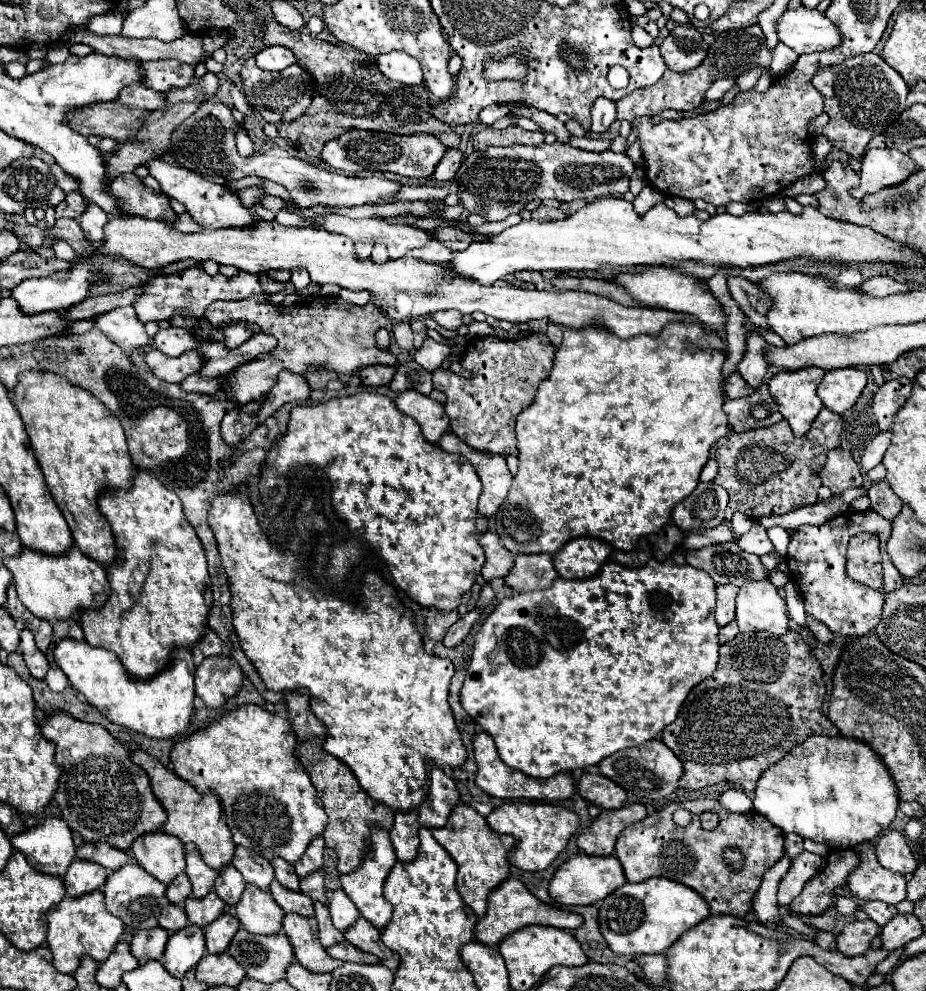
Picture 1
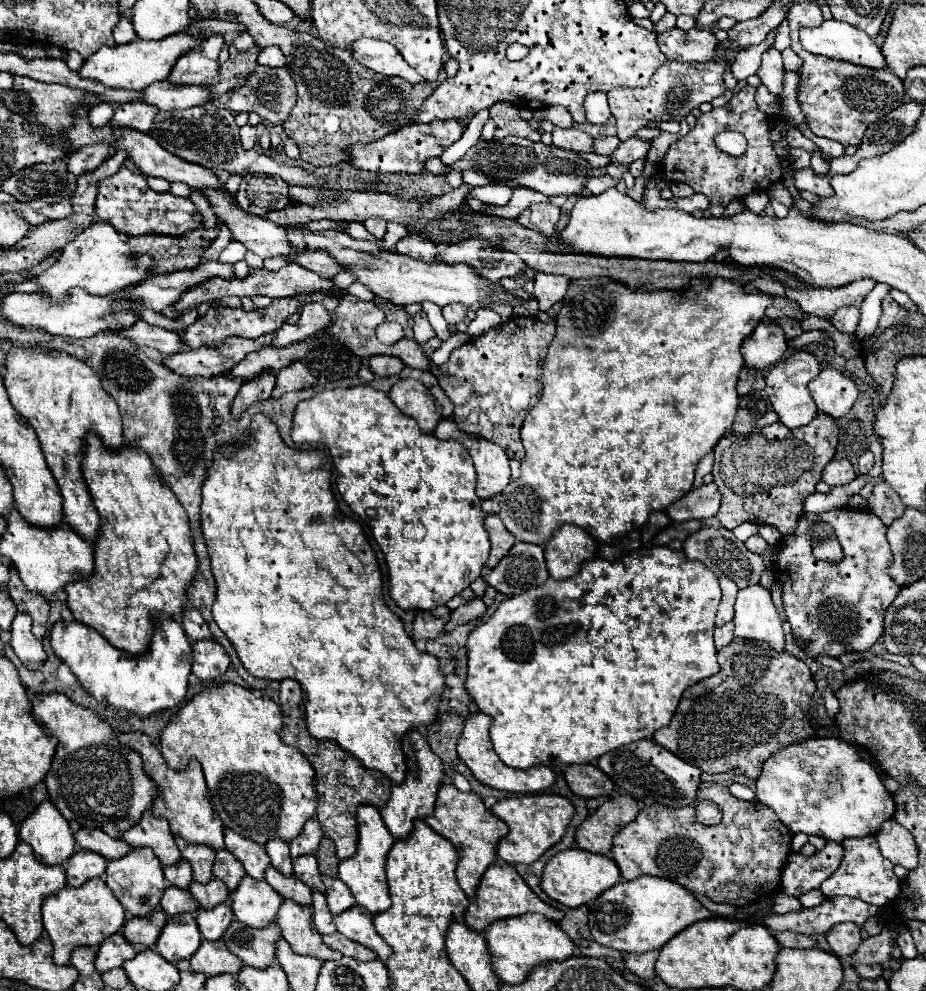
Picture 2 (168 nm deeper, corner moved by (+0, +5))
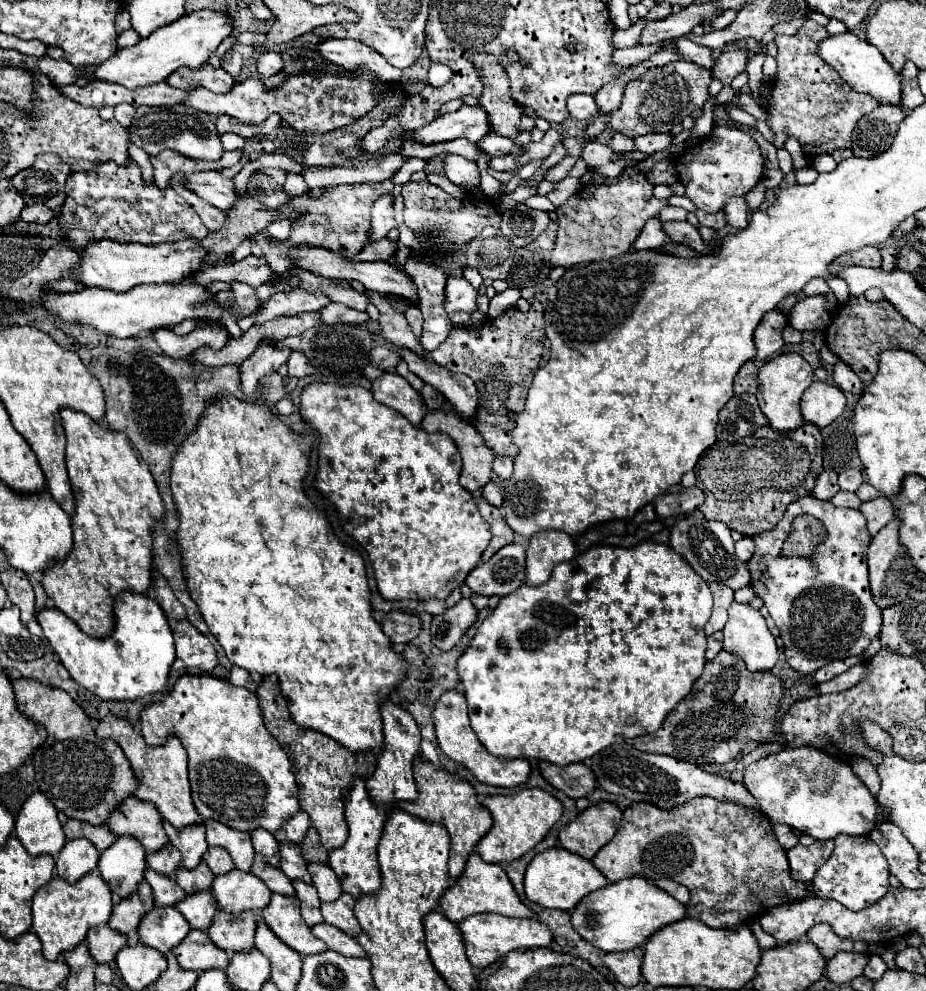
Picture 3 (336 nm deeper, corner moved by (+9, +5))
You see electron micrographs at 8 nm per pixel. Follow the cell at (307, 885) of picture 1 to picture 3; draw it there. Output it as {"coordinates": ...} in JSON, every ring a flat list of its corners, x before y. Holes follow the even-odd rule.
{"coordinates":[[282,842,280,844,280,868,282,872,290,878,290,880,306,880,310,878,308,870,306,870,306,860,302,858,300,846,298,844,290,844,290,842]]}

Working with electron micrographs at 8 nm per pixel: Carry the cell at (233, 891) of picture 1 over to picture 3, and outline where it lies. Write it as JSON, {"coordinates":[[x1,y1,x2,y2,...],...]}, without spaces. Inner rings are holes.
{"coordinates":[[210,846,210,848,204,852,204,858,202,858,202,860,208,864,208,868,210,868,216,876,234,870,234,862,232,862,230,854,228,854,224,848,212,848,212,846]]}

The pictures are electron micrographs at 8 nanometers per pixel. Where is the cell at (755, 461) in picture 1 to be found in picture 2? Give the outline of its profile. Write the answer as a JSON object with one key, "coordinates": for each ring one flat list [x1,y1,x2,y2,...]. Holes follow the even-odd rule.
{"coordinates":[[817,412,811,424,795,430,775,422,743,436,721,438,713,450,715,464,711,472,721,492,721,508,717,512,721,526,733,530,743,522,755,522,771,524,781,534,795,530,805,498,815,492,825,464,833,460,837,436,835,418]]}

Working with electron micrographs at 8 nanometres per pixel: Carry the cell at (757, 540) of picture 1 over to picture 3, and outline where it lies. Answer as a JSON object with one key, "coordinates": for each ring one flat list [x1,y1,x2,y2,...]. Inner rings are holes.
{"coordinates":[[742,538,742,540,736,542,736,556,742,562,748,562,752,554,754,554,754,542,752,542,752,538]]}

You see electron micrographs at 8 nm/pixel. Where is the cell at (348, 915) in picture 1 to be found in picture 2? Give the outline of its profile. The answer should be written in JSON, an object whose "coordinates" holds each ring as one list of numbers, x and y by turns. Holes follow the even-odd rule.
{"coordinates":[[323,876,323,884,325,884,327,904,329,904,329,910,331,910,333,916,339,916,341,912,355,906,355,898,353,898,351,890,339,878]]}

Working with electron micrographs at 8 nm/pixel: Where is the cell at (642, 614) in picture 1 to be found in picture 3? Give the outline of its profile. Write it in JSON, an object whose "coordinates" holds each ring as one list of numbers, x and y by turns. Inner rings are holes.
{"coordinates":[[644,540,636,546,592,546,578,552,572,560,562,562,554,568,550,580,542,586,528,588,520,586,516,592,504,596,492,614,480,624,470,646,458,660,458,674,464,684,464,694,468,700,468,714,472,730,486,750,500,758,538,758,558,766,572,762,582,762,592,758,596,752,624,740,632,740,642,734,656,732,666,714,692,690,692,684,700,678,706,664,706,634,704,626,712,612,712,592,708,584,678,556,668,544,654,540]]}

